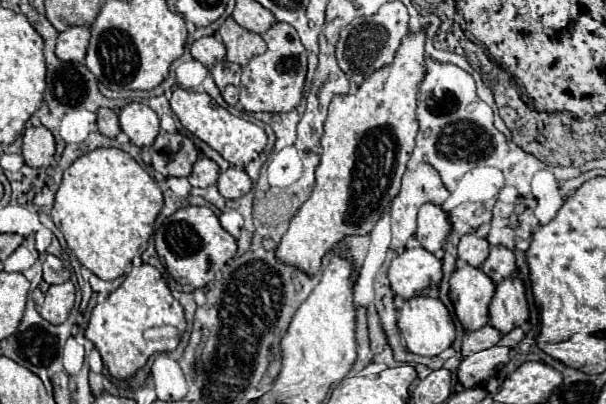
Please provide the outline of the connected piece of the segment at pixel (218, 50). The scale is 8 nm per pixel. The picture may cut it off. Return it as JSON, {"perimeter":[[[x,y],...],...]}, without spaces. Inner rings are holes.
{"perimeter":[[[202,37],[194,41],[190,47],[190,53],[196,61],[200,61],[208,69],[212,69],[214,63],[224,61],[226,57],[226,49],[218,37]]]}

